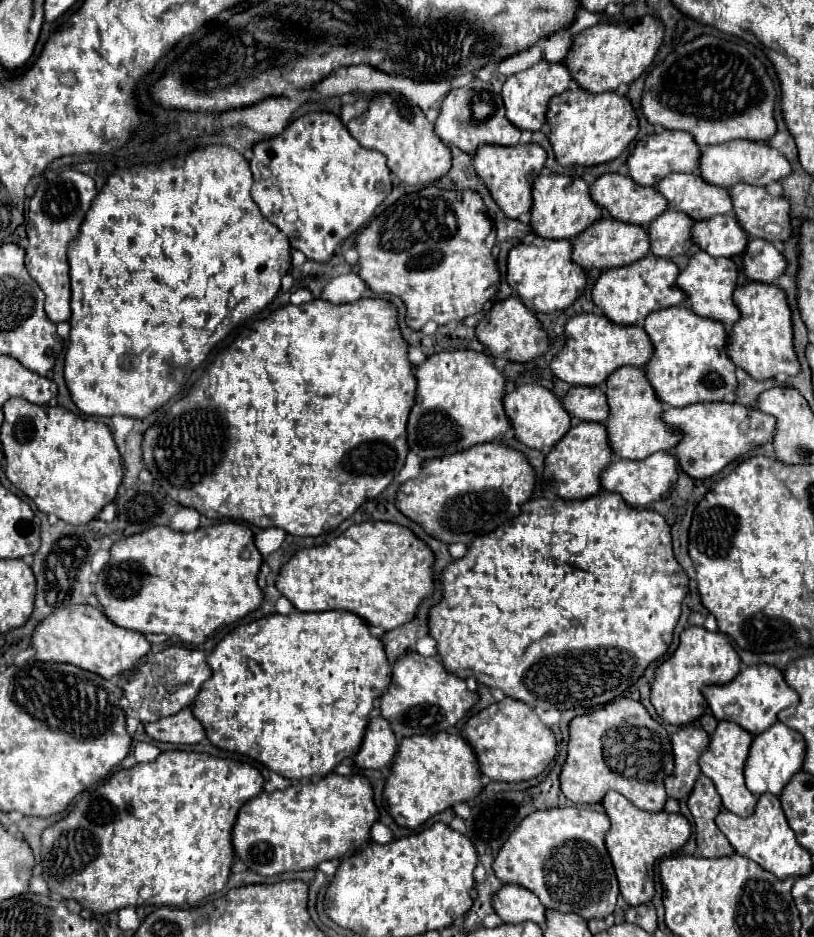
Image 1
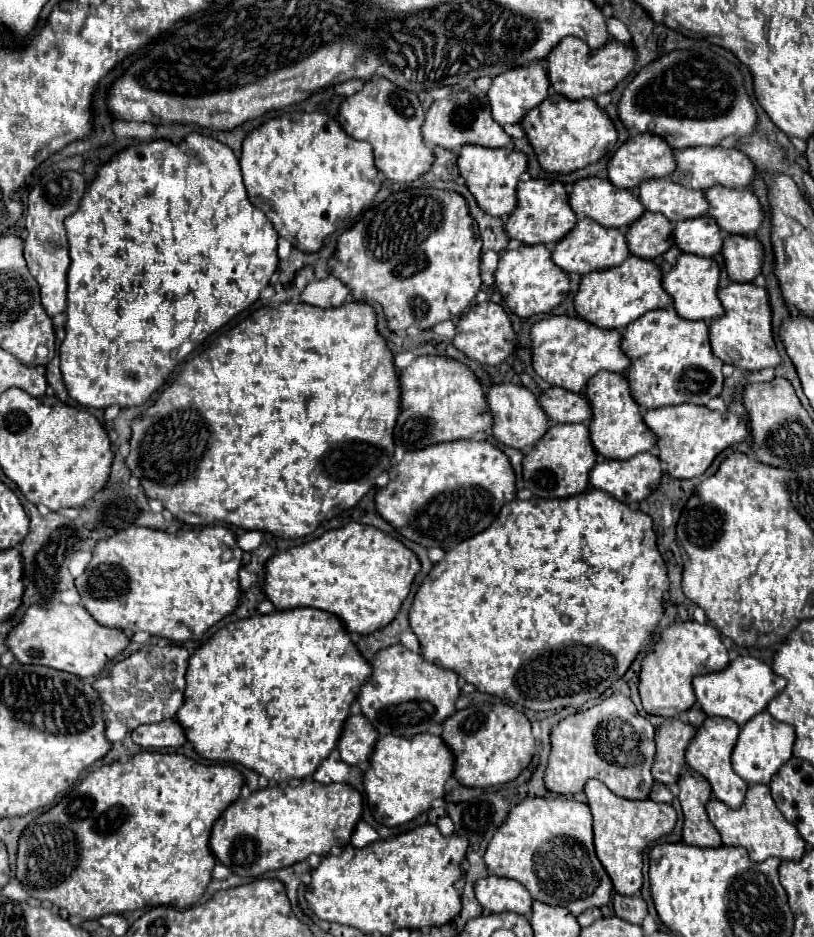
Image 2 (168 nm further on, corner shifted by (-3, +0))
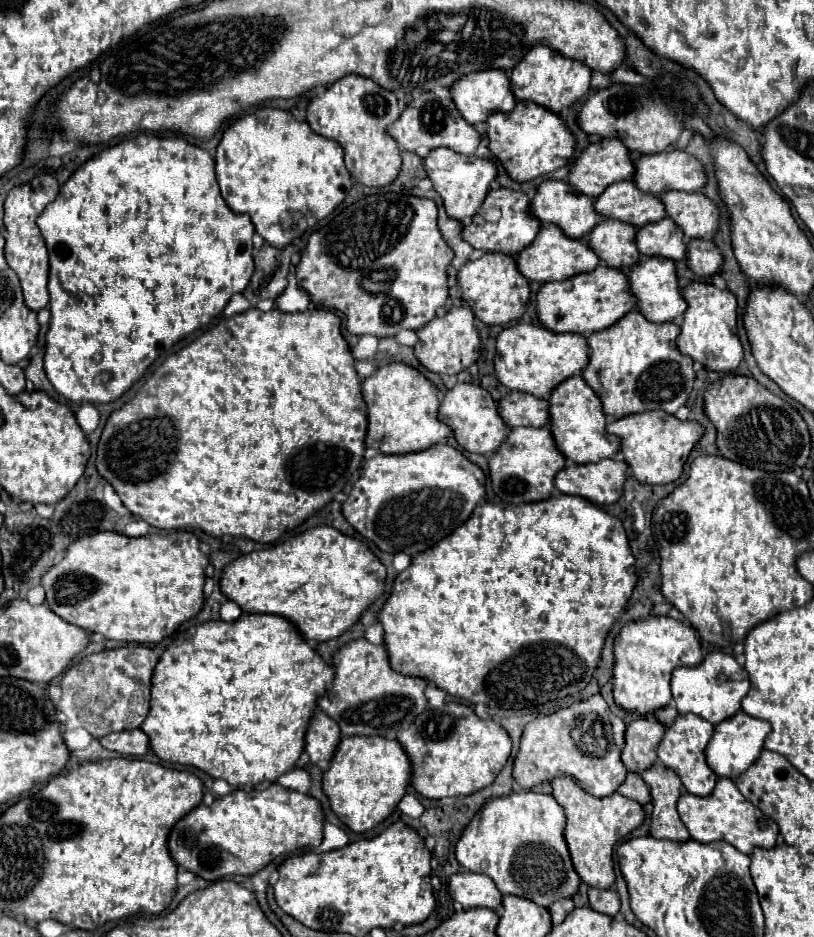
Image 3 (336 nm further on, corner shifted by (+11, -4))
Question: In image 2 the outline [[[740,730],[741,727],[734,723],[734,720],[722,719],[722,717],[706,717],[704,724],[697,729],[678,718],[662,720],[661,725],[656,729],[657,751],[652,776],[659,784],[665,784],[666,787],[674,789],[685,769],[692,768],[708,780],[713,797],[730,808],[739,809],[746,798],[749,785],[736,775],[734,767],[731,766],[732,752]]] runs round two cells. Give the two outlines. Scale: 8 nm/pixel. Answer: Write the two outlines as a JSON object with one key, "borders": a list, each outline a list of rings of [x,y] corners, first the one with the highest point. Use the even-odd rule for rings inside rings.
{"borders":[[[[706,717],[704,724],[697,728],[694,740],[691,741],[685,754],[687,767],[699,772],[708,780],[713,797],[718,798],[733,809],[742,807],[749,785],[736,775],[734,767],[731,766],[732,752],[740,730],[741,727],[734,723],[734,720],[722,719],[722,717]]],[[[678,718],[662,720],[655,736],[657,751],[652,776],[656,782],[676,788],[687,768],[686,749],[694,740],[696,730],[694,726]]]]}

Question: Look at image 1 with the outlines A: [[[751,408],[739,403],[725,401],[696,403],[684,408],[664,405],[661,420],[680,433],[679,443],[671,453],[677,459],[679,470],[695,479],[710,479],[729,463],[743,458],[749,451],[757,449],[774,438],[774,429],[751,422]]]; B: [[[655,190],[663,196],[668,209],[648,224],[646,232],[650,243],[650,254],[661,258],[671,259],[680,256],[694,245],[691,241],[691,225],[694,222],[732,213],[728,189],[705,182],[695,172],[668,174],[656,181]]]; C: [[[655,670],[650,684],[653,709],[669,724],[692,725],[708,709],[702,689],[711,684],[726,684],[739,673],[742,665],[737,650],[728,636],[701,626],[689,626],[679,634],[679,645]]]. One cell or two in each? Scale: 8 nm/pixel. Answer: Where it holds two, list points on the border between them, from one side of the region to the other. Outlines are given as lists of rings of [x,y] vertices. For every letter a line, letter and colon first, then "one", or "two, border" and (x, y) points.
A: one
B: two, border (668, 208), (682, 211), (690, 218), (696, 220)
C: one

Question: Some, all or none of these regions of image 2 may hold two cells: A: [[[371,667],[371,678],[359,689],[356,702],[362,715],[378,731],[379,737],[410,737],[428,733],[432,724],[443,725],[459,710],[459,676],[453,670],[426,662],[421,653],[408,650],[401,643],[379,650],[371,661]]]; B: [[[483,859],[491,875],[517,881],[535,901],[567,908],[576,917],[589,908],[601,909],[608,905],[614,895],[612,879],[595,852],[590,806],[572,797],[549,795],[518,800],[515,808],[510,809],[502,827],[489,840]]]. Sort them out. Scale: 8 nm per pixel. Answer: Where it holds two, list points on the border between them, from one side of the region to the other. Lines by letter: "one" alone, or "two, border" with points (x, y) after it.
A: one
B: one

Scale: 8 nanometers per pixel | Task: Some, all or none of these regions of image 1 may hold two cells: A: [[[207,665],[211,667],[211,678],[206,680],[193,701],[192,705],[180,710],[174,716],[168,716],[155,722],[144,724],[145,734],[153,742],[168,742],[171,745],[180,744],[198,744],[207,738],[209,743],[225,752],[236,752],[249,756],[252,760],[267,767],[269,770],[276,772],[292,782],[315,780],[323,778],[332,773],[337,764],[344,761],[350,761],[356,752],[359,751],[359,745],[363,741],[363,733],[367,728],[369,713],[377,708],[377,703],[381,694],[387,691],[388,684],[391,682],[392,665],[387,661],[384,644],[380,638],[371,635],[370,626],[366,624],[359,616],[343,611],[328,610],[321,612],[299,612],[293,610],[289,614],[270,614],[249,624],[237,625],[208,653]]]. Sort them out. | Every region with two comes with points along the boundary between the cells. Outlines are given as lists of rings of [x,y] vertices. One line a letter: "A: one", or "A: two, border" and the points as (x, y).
A: two, border (191, 705), (192, 715), (202, 726), (206, 737)

